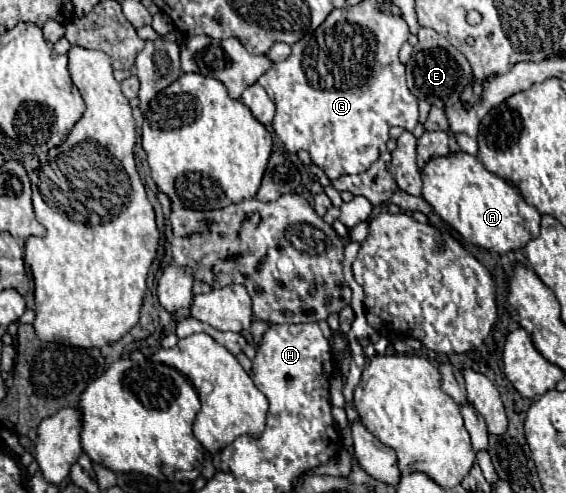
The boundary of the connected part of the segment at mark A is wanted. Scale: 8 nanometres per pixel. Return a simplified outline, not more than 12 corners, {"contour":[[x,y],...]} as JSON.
{"contour":[[475,155],[421,169],[421,197],[473,245],[509,253],[539,211]]}

